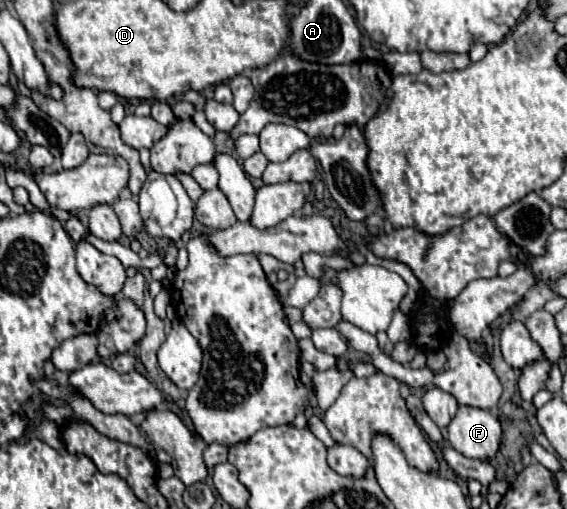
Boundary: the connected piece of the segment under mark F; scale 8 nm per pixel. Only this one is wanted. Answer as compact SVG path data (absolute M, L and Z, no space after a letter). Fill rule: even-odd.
M459 407L447 431L449 445L471 459L493 459L501 445L501 423L479 407Z

